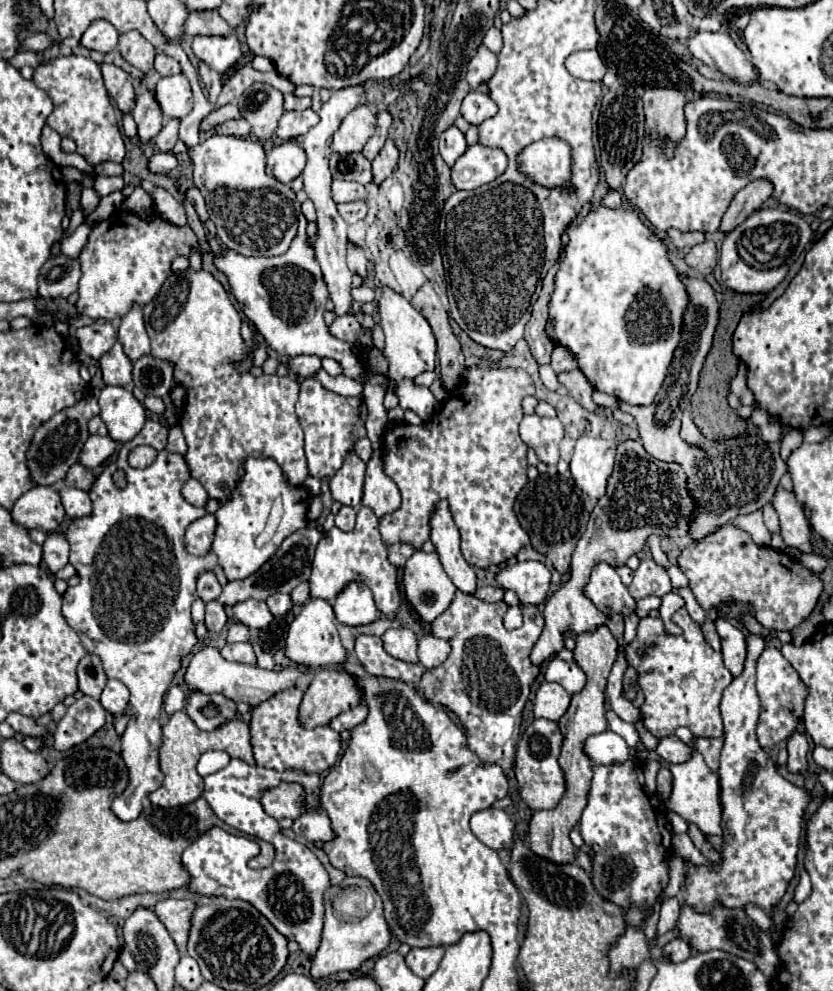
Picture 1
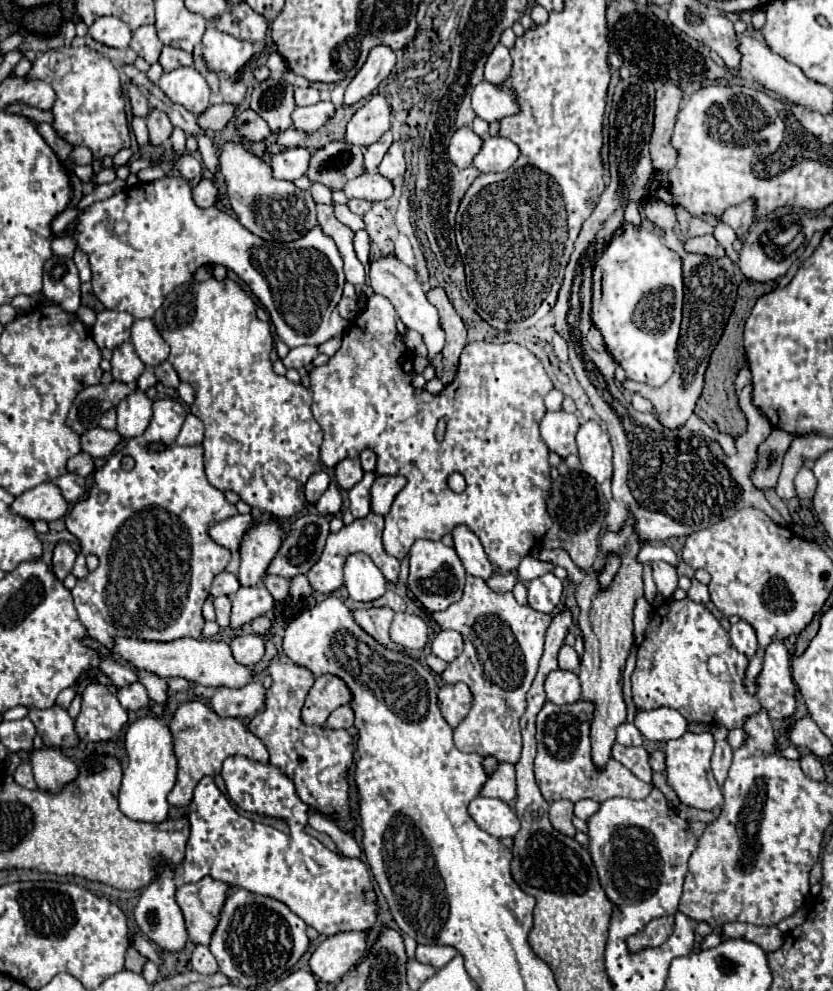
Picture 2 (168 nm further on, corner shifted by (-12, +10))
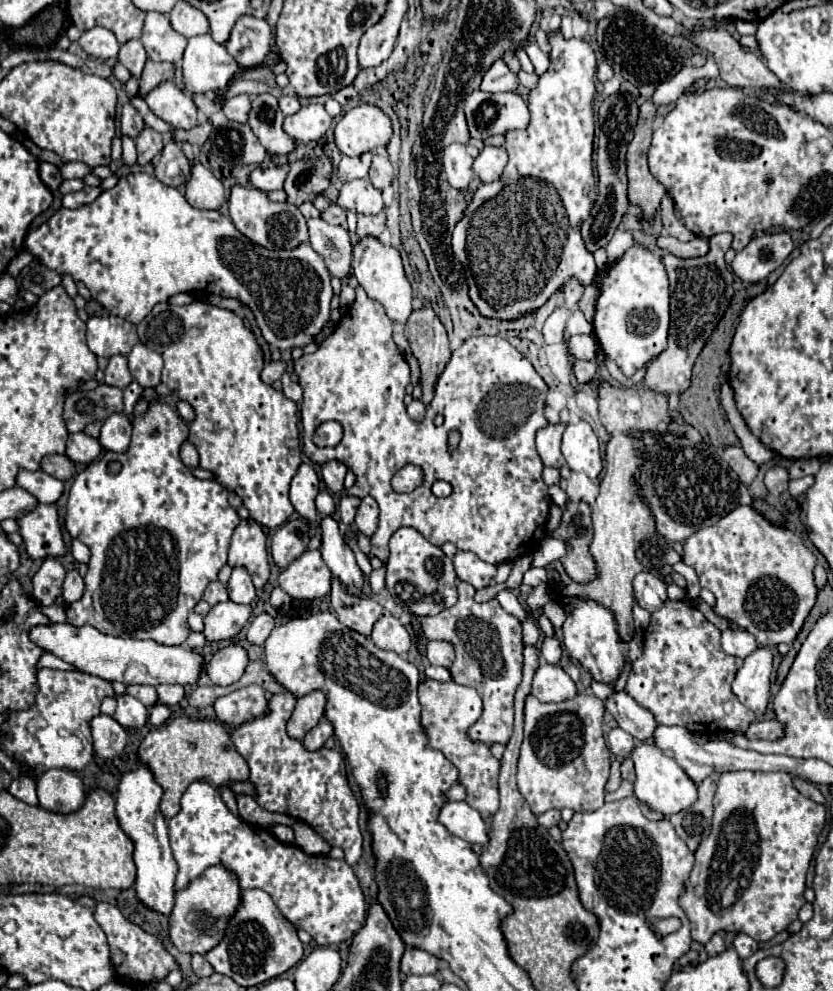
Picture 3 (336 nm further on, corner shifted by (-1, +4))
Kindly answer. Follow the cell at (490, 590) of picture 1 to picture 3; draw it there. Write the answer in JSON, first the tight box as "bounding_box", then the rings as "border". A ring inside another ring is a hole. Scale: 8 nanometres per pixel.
{"bounding_box":[475,584,507,602],"border":[[[489,584],[489,586],[485,586],[485,588],[481,588],[481,590],[477,590],[475,592],[475,600],[477,602],[487,602],[487,600],[491,600],[491,598],[495,598],[501,590],[505,590],[507,586],[505,584]]]}

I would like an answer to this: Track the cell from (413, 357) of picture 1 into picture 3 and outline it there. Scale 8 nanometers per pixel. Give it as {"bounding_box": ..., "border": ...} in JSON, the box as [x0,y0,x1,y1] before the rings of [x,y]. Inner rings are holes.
{"bounding_box":[351,238,413,326],"border":[[[363,238],[353,248],[351,270],[353,270],[353,276],[357,278],[357,282],[367,292],[367,296],[383,304],[383,308],[385,308],[387,316],[391,318],[391,322],[403,326],[407,322],[407,318],[411,316],[411,312],[413,312],[413,308],[411,308],[413,290],[411,290],[411,284],[409,284],[405,272],[403,272],[399,252],[395,248],[391,248],[391,246],[383,246],[375,238]]]}

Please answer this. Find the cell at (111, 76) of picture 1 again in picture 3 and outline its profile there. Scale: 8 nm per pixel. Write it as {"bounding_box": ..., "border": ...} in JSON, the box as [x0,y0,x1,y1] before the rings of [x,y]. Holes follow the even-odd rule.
{"bounding_box":[121,102,145,138],"border":[[[131,102],[123,104],[123,112],[121,112],[121,132],[125,136],[135,138],[143,128],[145,128],[145,122],[143,122],[141,114],[137,112],[137,108],[133,108]]]}

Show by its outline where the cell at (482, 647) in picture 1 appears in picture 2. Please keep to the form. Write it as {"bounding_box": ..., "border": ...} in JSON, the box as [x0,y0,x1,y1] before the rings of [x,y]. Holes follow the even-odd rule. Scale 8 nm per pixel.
{"bounding_box":[434,576,552,764],"border":[[[466,576],[462,600],[442,612],[434,612],[434,620],[440,628],[456,630],[464,636],[464,650],[448,664],[442,680],[448,684],[464,682],[474,694],[468,716],[454,730],[456,748],[480,756],[496,756],[498,762],[516,764],[522,752],[520,718],[526,710],[526,692],[536,676],[544,632],[552,618],[530,606],[518,604],[512,592],[496,594],[482,578]]]}

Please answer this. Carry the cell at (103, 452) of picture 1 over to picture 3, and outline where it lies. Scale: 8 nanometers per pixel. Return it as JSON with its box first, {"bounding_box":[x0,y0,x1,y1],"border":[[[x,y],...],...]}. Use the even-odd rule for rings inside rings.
{"bounding_box":[67,432,101,464],"border":[[[77,432],[77,434],[69,434],[67,440],[67,456],[75,462],[75,464],[89,464],[93,462],[99,454],[101,454],[101,444],[97,438],[87,436],[85,432]]]}

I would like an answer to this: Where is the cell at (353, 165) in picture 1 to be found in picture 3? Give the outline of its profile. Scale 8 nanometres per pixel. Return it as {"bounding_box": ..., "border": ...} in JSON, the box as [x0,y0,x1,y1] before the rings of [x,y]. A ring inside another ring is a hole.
{"bounding_box":[285,156,333,206],"border":[[[327,156],[295,160],[285,180],[285,192],[289,196],[287,202],[293,202],[295,206],[303,204],[305,200],[313,202],[319,194],[329,188],[331,176],[333,162]]]}

